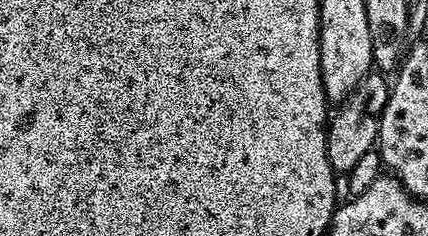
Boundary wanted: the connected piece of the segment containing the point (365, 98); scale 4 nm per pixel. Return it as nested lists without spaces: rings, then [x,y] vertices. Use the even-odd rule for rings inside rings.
[[[379,72],[366,74],[351,95],[338,103],[336,110],[339,111],[336,114],[334,111],[330,115],[327,123],[325,152],[329,156],[329,164],[335,170],[336,175],[348,174],[353,164],[357,164],[357,160],[365,156],[365,152],[376,149],[379,140],[379,121],[389,93],[388,79],[383,78],[386,77]]]

